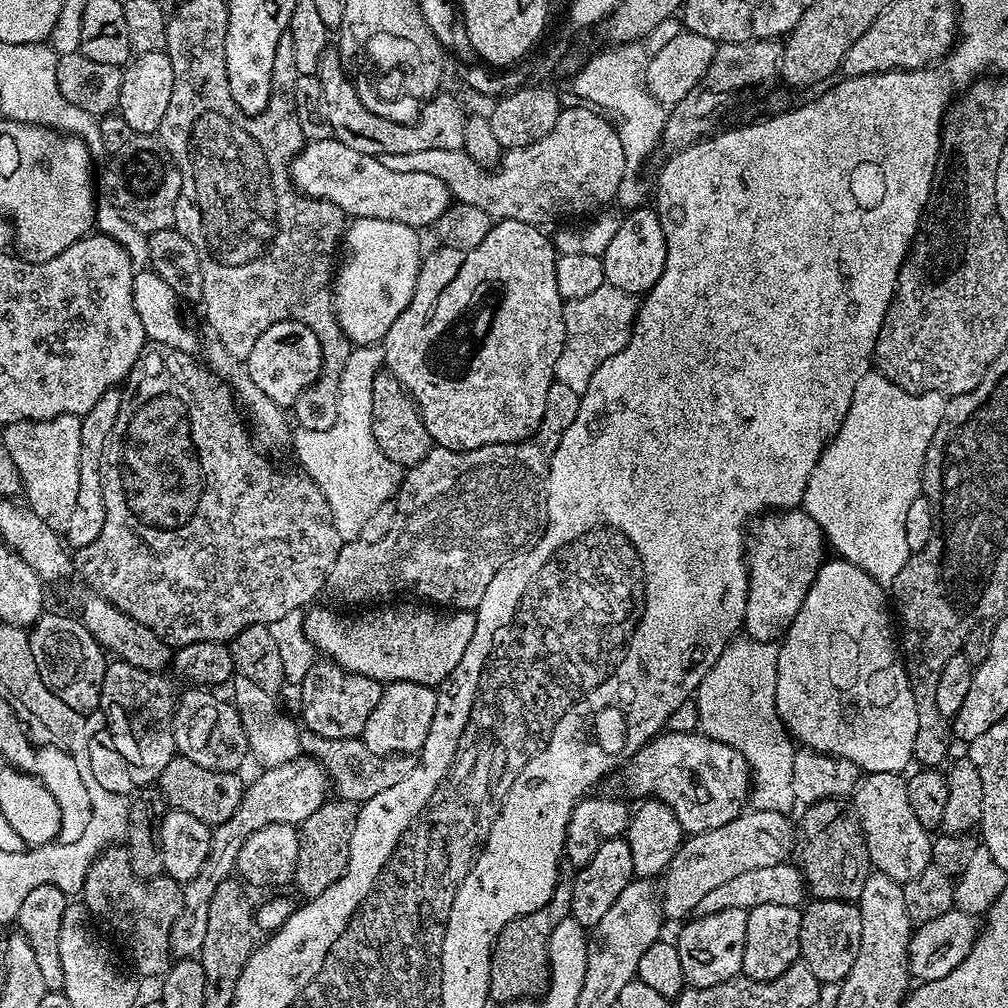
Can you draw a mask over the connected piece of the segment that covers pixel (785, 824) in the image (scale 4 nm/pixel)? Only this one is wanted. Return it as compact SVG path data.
M745 810L734 818L734 822L726 822L726 826L718 826L714 830L705 832L693 832L681 843L674 858L662 873L662 907L664 915L669 921L691 917L696 911L698 902L710 890L723 886L730 882L730 878L738 878L738 874L749 870L759 870L762 866L778 866L785 863L793 855L796 847L796 829L793 821L783 812L771 812L770 810Z

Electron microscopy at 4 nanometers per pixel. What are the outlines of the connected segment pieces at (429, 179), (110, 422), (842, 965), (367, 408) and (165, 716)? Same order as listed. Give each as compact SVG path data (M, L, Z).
M335 138L331 140L313 140L305 143L292 160L290 169L292 183L297 193L312 197L313 200L329 200L344 211L345 217L386 218L397 220L417 230L435 225L436 219L448 209L450 193L440 178L431 174L398 174L398 170L386 170L379 158L358 154L358 150L350 150L350 146L342 146Z
M119 387L106 390L85 416L80 417L82 426L82 454L78 458L78 502L74 502L74 510L70 514L70 522L66 522L62 533L69 549L75 550L90 546L98 534L102 534L102 522L106 522L106 506L102 498L102 478L100 463L106 450L106 442L110 438L110 430L114 430L114 418L118 418L118 409L122 407L122 391Z
M809 899L800 913L800 960L818 978L821 985L835 984L854 970L854 958L858 958L858 946L862 946L862 914L859 903L851 900Z
M362 344L353 347L350 358L346 358L346 367L342 370L342 378L338 382L338 414L334 418L334 426L330 430L306 430L297 427L290 440L290 448L296 451L296 456L300 459L299 467L304 475L310 477L316 483L318 490L326 498L330 506L330 514L334 522L334 530L338 530L341 541L359 539L359 530L370 516L377 510L378 506L391 501L395 497L396 491L400 489L402 479L402 469L400 465L390 462L386 454L374 442L372 433L372 399L370 390L374 388L374 378L385 367L384 345Z
M113 659L109 663L102 682L102 698L99 711L104 713L104 723L110 742L126 758L133 785L152 786L159 781L166 762L177 755L172 733L174 692L168 680L160 680L157 673L144 672L130 666L124 660Z

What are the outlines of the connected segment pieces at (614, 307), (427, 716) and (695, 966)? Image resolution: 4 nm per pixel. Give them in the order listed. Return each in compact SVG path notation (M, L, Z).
M607 283L586 294L586 298L567 301L564 306L566 342L562 346L562 354L558 354L555 381L565 383L577 393L584 392L594 370L598 370L606 358L614 358L618 350L628 345L637 307L638 300L633 293L610 288Z
M393 680L385 687L374 714L366 718L363 741L365 746L379 756L416 754L423 748L430 734L430 722L434 722L434 710L438 706L437 689L409 680Z
M718 910L718 914L696 916L683 925L685 928L681 930L680 937L675 937L674 943L682 962L682 974L691 987L718 986L718 982L741 975L747 921L748 913L742 910Z

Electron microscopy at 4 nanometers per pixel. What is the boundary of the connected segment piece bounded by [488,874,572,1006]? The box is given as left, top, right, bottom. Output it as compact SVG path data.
M561 875L556 882L556 889L550 902L542 910L534 910L534 914L519 916L510 921L500 931L492 947L490 958L490 974L488 975L488 995L500 1006L507 1006L515 1000L536 998L548 987L548 942L554 926L572 914L570 898L572 897L572 876Z

